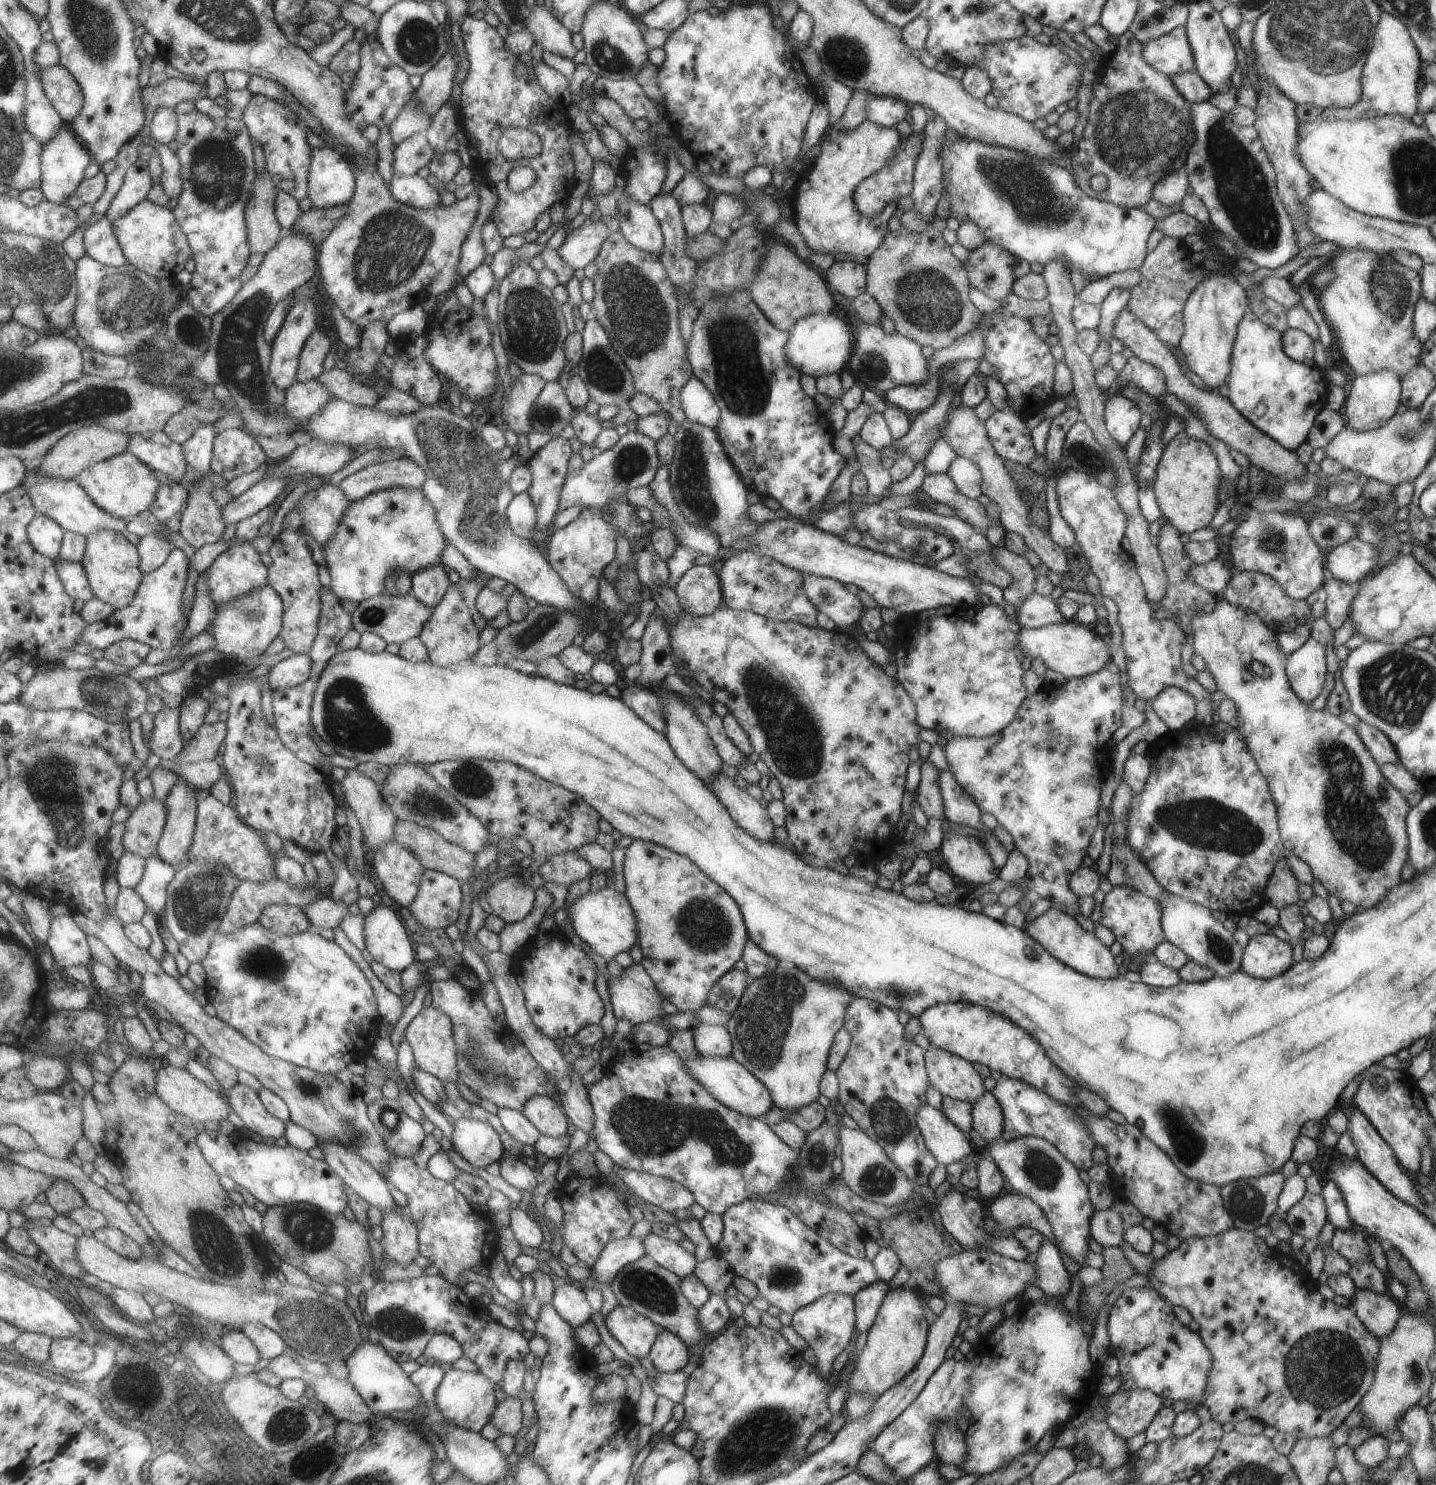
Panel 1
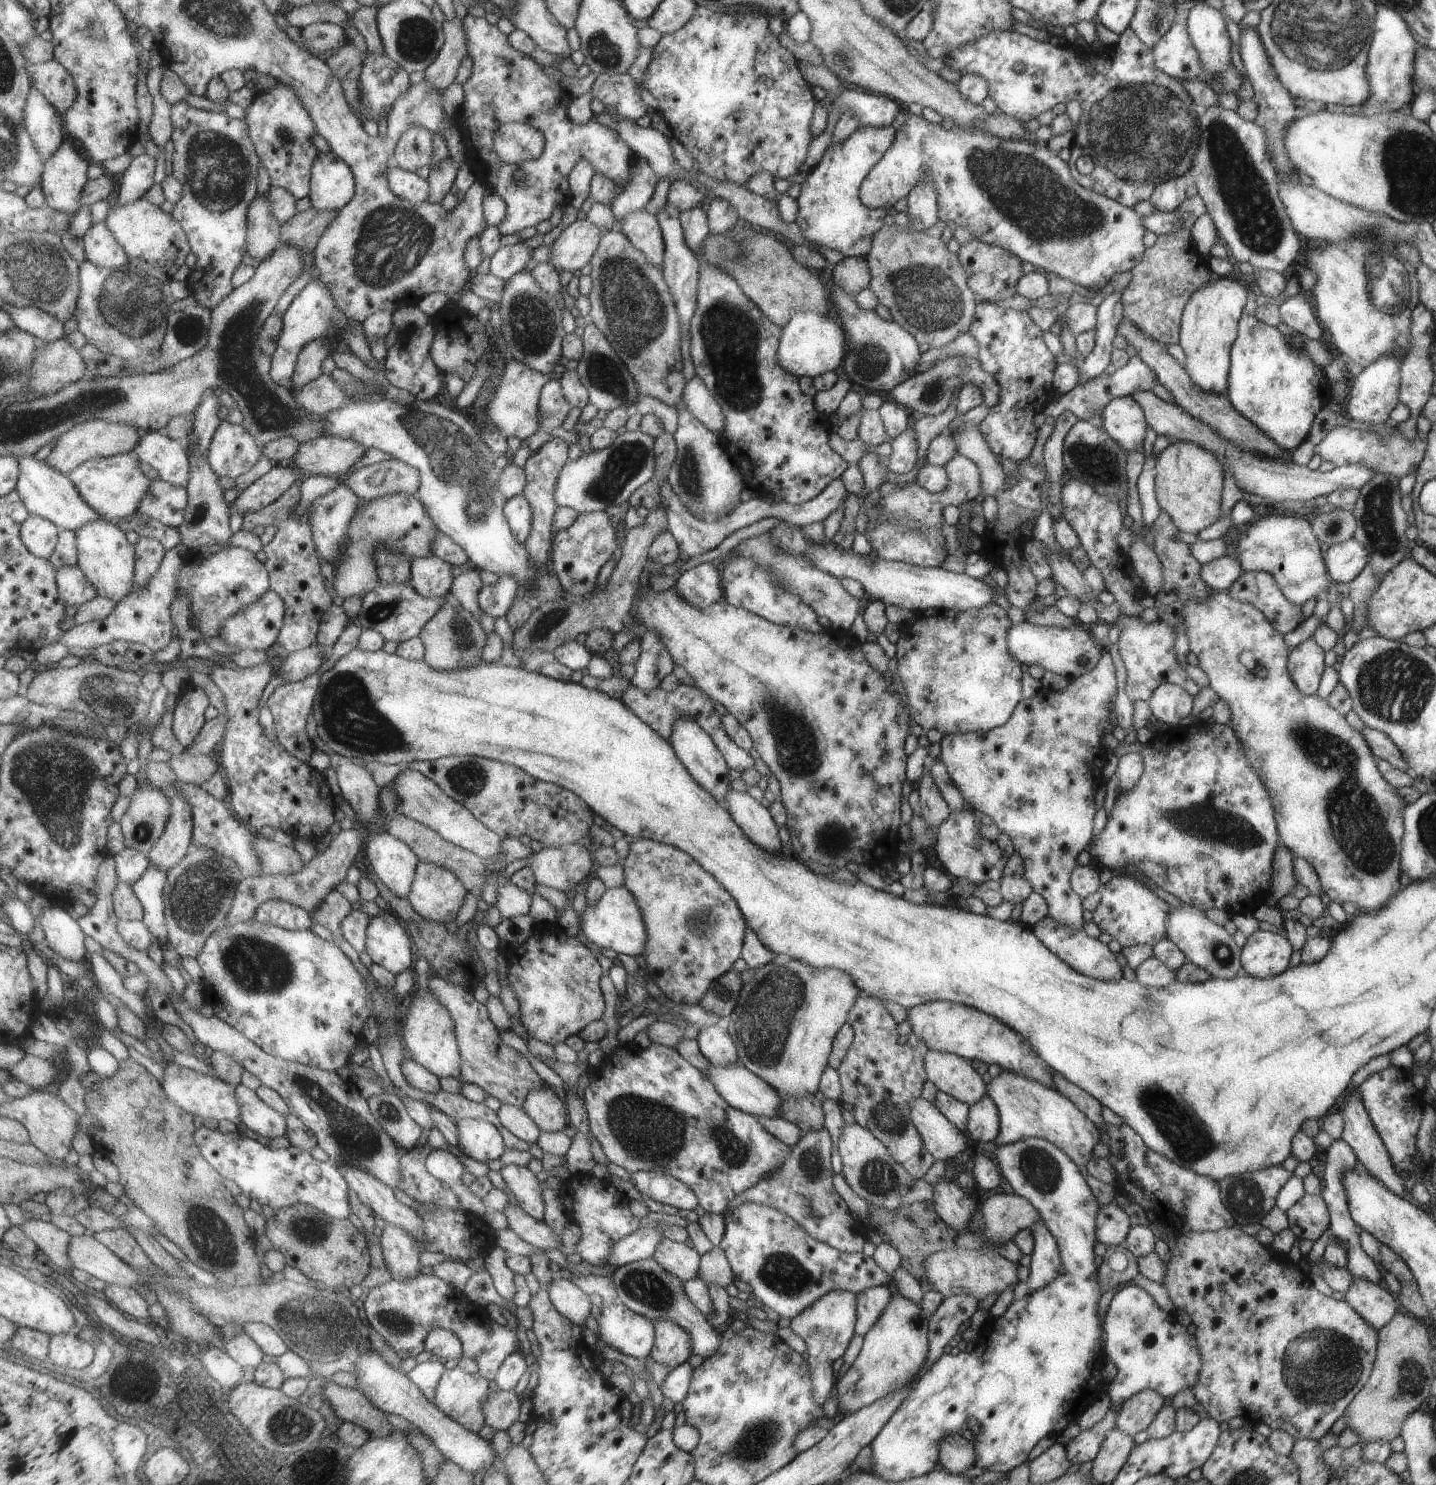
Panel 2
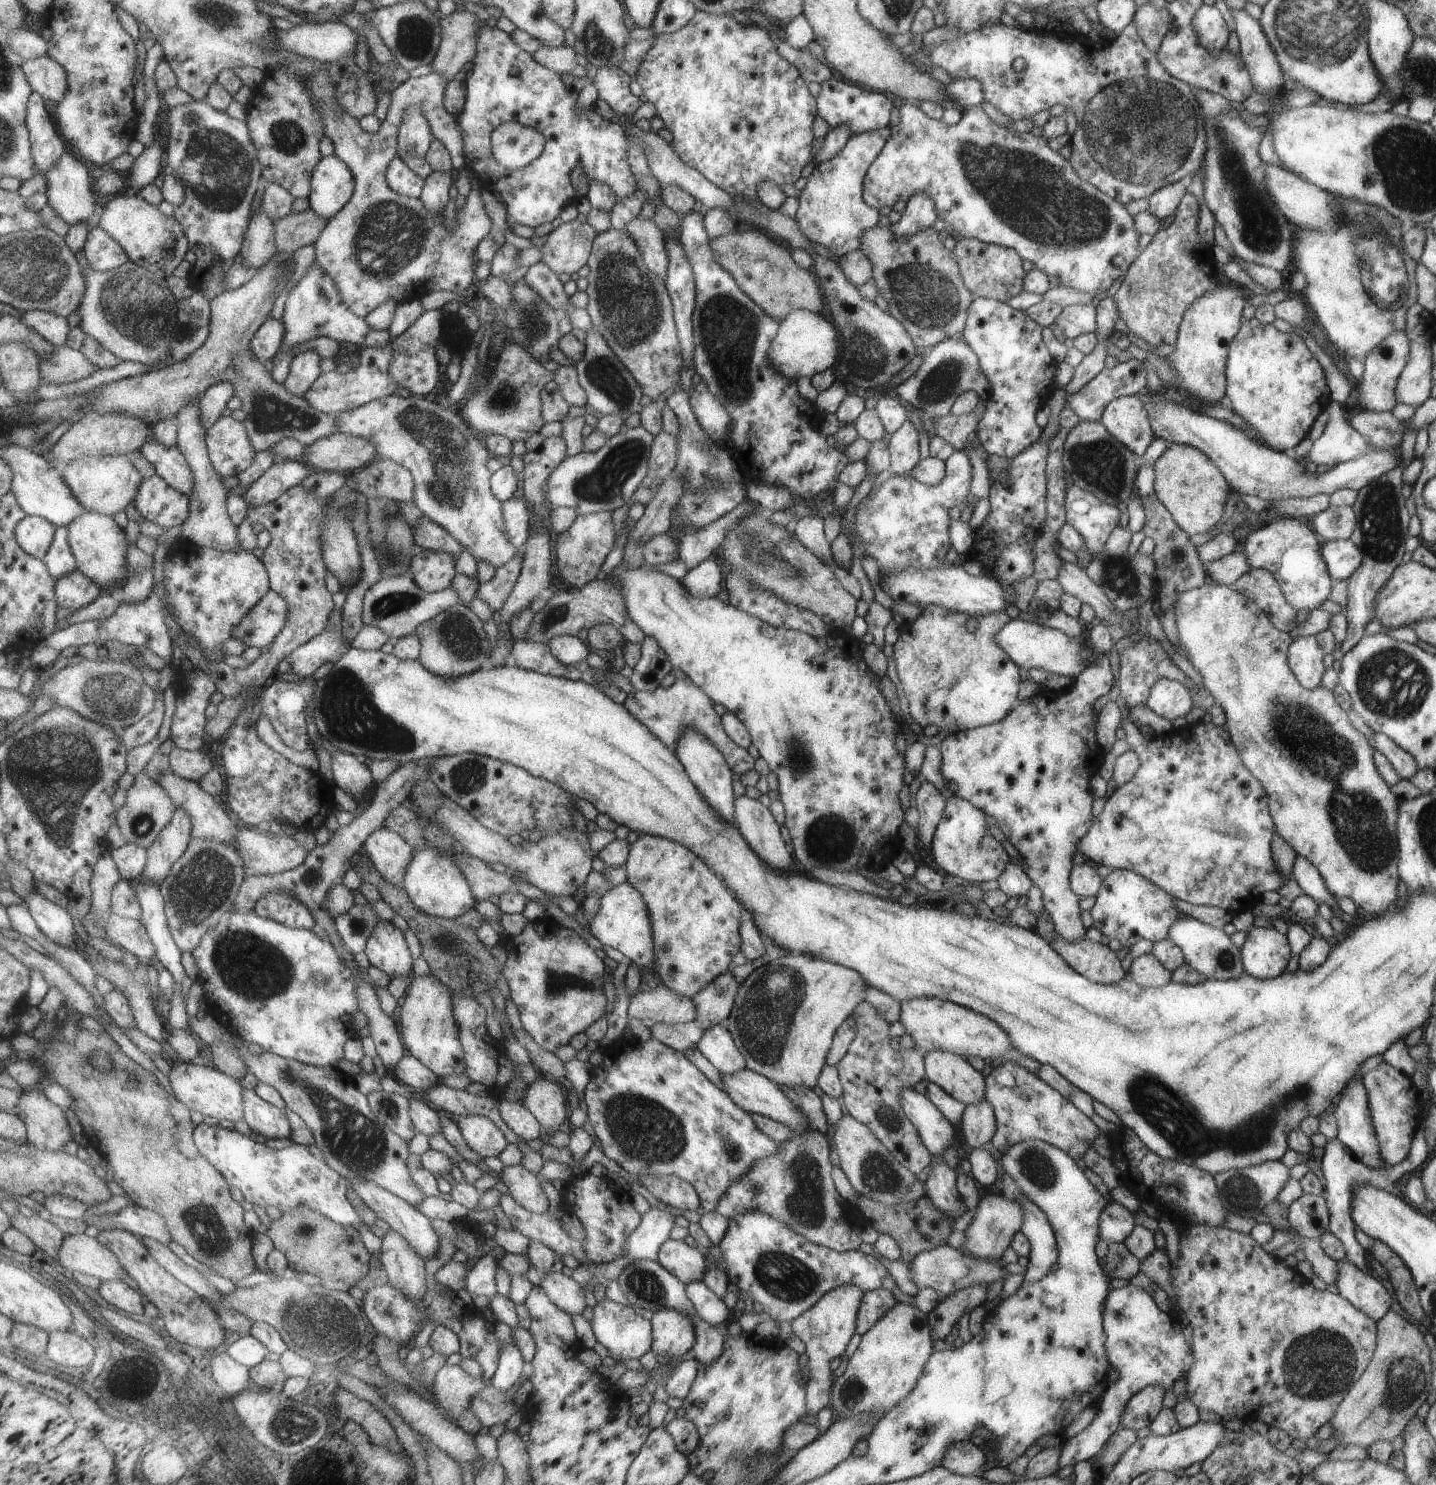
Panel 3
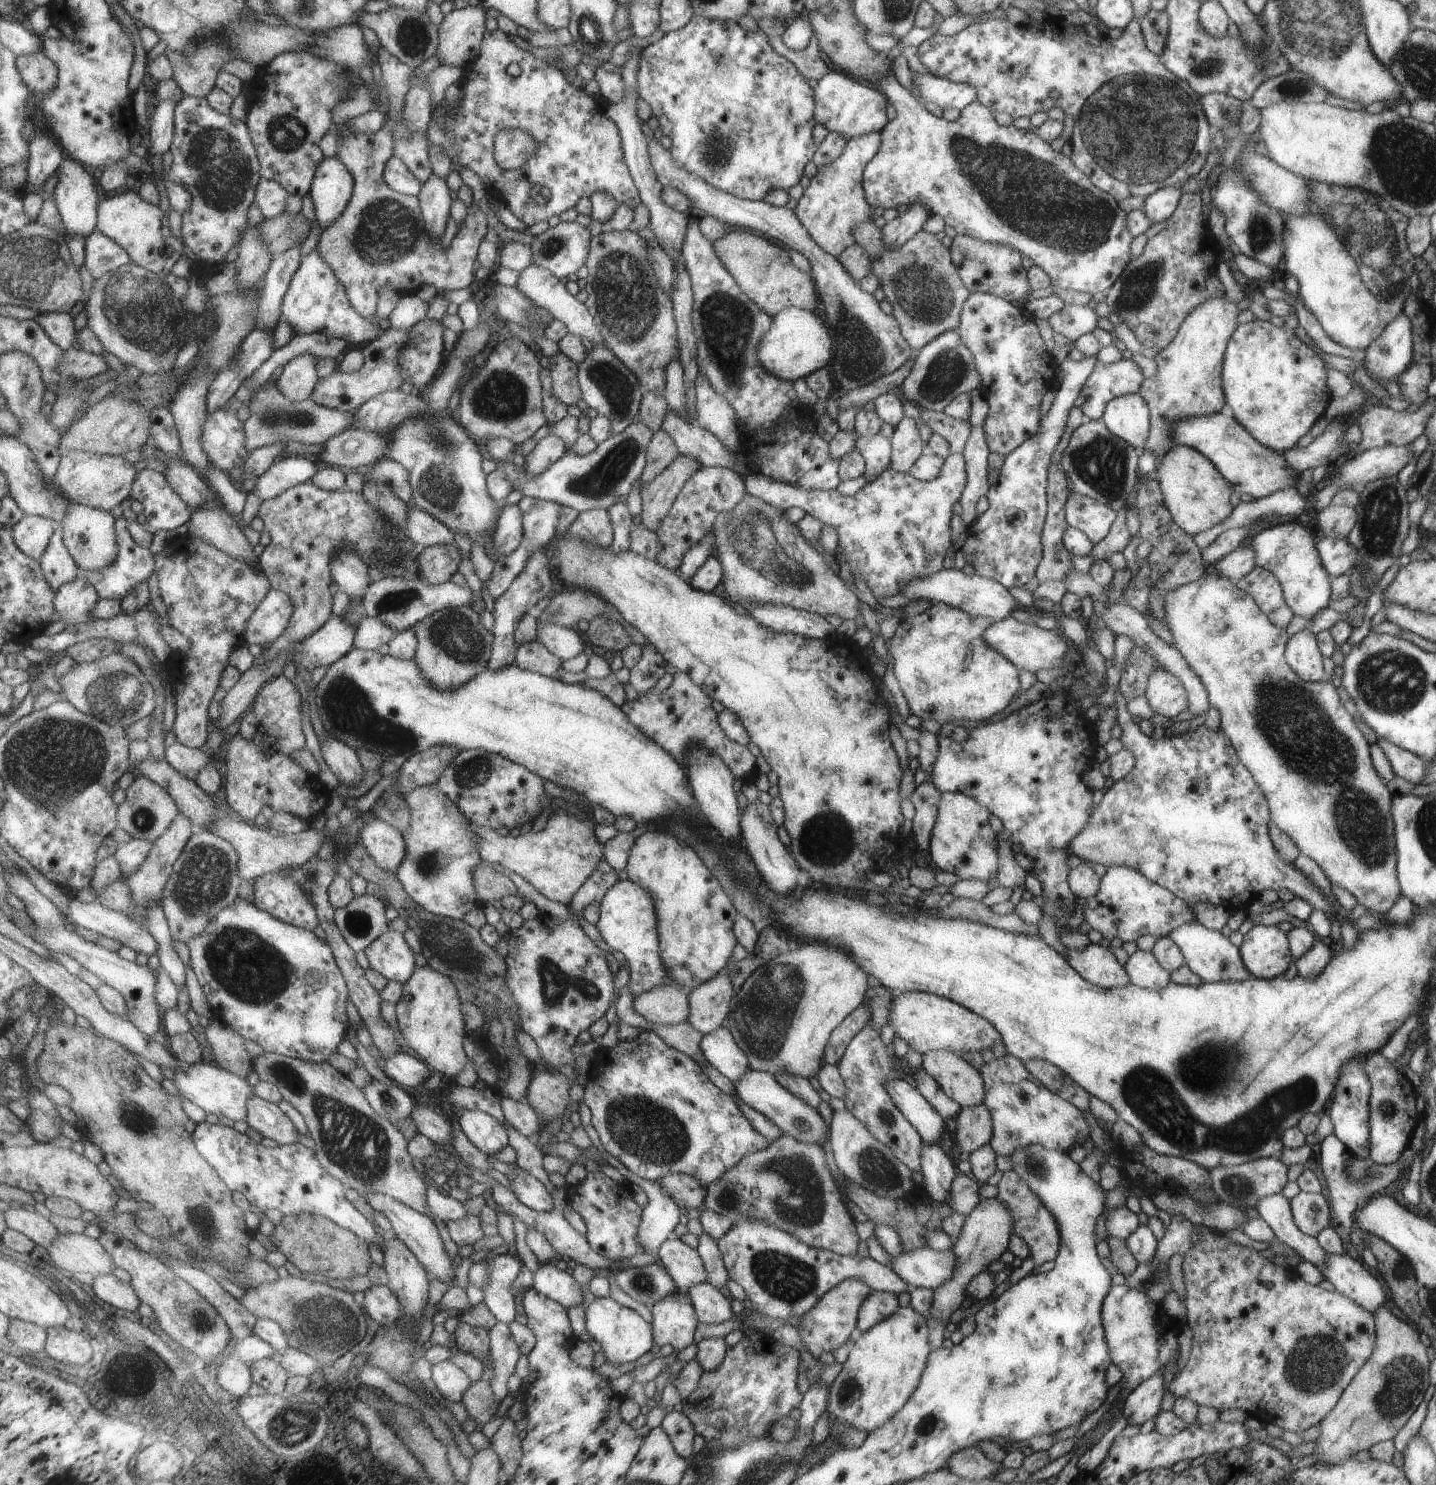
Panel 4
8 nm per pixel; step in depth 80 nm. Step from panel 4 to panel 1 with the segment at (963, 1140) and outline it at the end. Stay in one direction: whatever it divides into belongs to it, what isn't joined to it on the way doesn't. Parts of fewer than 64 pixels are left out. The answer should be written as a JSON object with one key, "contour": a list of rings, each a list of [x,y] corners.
{"contour":[[[985,1091],[971,1109],[972,1129],[985,1141],[989,1142],[1002,1133],[1004,1125],[1001,1107],[991,1092]]]}

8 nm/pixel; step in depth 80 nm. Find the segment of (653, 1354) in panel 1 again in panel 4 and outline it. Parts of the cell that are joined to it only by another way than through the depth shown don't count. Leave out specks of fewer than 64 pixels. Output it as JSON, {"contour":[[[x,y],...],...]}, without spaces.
{"contour":[[[678,1290],[661,1298],[651,1308],[652,1341],[657,1346],[669,1344],[675,1350],[683,1350],[693,1343],[693,1330],[698,1323],[690,1298],[685,1291]]]}

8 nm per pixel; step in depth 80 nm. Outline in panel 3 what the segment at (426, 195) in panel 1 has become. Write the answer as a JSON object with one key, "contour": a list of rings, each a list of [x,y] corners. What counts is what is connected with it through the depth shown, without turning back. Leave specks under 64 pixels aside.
{"contour":[[[397,156],[391,161],[386,175],[392,189],[399,194],[422,198],[426,179],[420,177],[401,157]]]}

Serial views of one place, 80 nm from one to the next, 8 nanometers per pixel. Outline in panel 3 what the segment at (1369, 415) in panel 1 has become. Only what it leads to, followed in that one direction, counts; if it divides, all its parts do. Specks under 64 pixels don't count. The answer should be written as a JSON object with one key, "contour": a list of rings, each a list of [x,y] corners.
{"contour":[[[1404,330],[1397,331],[1387,335],[1387,338],[1384,338],[1376,347],[1371,349],[1369,354],[1364,356],[1361,360],[1364,371],[1355,390],[1357,408],[1360,408],[1361,411],[1373,411],[1374,413],[1390,412],[1397,404],[1394,390],[1401,369],[1407,360],[1408,346],[1409,343]]]}

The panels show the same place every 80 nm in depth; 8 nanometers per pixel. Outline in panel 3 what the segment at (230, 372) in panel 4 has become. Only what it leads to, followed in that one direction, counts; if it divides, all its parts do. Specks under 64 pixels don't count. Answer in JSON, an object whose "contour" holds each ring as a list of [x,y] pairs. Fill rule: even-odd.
{"contour":[[[269,317],[252,340],[252,349],[260,361],[271,360],[280,351],[285,338],[285,323]],[[226,381],[218,385],[211,385],[200,397],[201,418],[207,432],[224,416],[227,402],[231,396],[235,395],[235,391],[234,384]]]}

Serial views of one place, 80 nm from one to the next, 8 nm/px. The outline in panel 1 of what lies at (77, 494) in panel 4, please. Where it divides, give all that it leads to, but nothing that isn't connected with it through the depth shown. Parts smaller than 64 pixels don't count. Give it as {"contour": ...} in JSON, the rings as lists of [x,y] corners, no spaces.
{"contour":[[[127,451],[106,461],[98,462],[84,470],[77,478],[89,496],[102,509],[115,516],[131,520],[141,512],[149,510],[156,501],[162,483],[157,480],[155,471],[137,455]]]}

